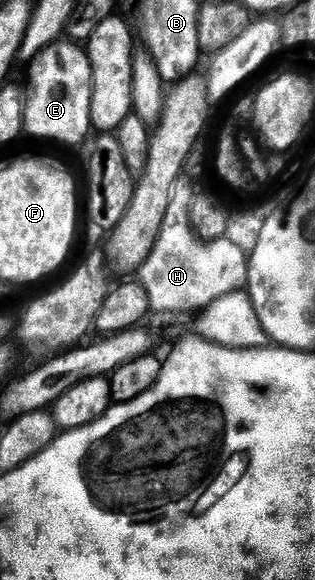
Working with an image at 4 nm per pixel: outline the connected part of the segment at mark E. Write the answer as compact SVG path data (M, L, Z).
M61 39L46 46L32 58L29 69L29 93L25 97L26 134L45 141L62 141L77 145L91 133L91 103L93 102L93 70L89 54L80 44Z

